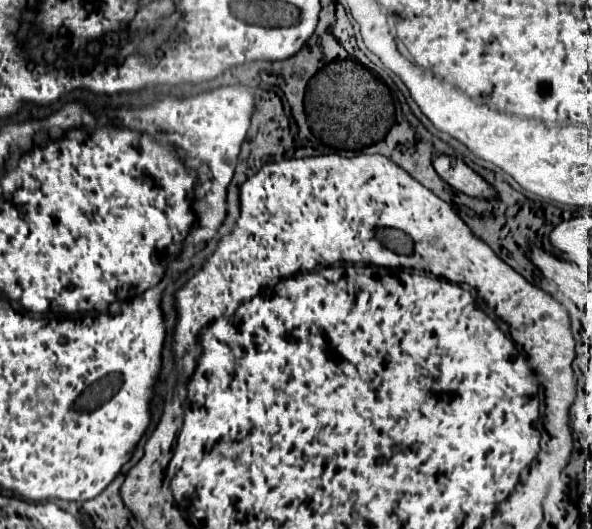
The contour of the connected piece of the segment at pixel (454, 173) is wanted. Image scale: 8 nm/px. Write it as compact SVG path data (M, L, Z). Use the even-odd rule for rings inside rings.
M438 154L434 156L432 164L438 176L446 180L452 188L474 198L494 198L494 188L482 176L478 176L464 160Z

